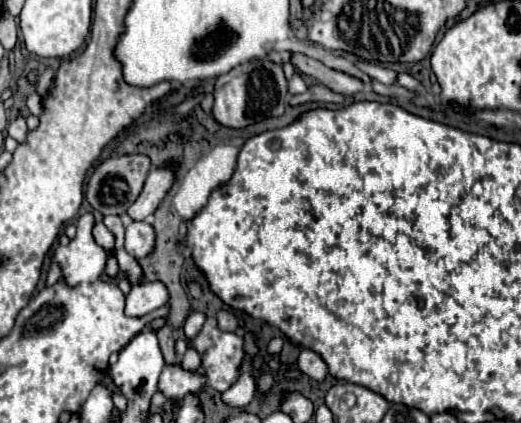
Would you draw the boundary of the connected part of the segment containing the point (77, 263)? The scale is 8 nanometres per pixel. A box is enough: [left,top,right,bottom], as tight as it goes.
[53,212,107,286]

